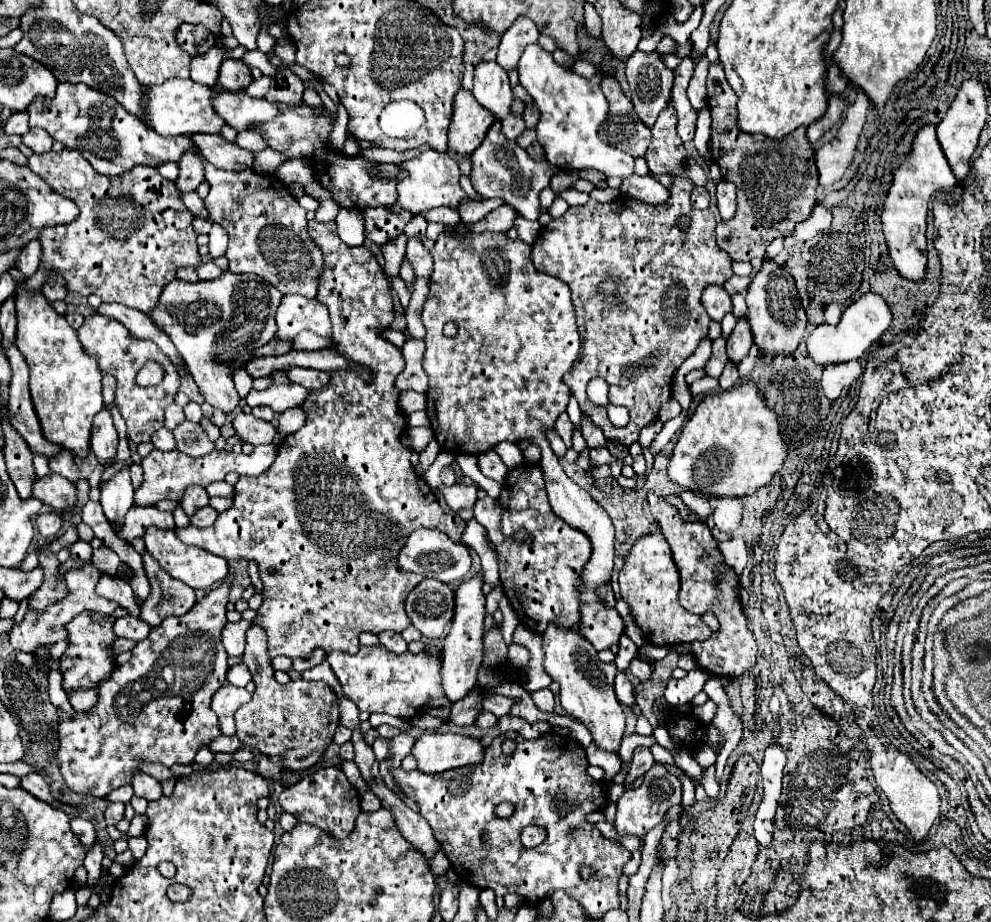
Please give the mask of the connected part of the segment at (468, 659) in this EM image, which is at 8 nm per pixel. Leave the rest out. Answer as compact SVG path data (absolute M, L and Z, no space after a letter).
M479 572L475 578L461 582L455 592L455 614L451 632L445 638L443 660L441 660L441 686L445 696L451 702L467 696L477 684L477 670L483 660L483 618L485 618L485 596L481 592L483 574Z

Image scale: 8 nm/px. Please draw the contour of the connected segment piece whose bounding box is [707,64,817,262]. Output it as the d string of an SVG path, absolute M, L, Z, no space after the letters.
M711 64L709 66L709 76L707 76L707 104L711 110L711 140L709 140L709 152L711 160L719 166L721 174L725 180L733 182L737 186L737 212L731 220L721 222L717 226L717 246L725 250L731 260L735 262L751 262L751 260L763 260L765 248L779 236L791 236L795 226L811 214L815 208L815 188L817 188L817 168L815 168L815 158L813 158L813 148L807 142L805 130L807 128L797 128L793 134L789 134L783 140L769 140L765 136L757 134L745 134L737 128L737 96L731 90L731 86L725 80L721 64Z

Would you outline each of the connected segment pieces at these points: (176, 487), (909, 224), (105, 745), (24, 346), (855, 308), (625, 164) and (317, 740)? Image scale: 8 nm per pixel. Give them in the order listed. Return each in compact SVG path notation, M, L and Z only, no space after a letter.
M265 444L265 446L255 446L251 456L241 454L233 454L233 452L223 452L223 450L213 450L207 456L201 458L191 458L185 456L179 450L171 450L171 452L161 452L161 450L153 450L147 458L141 460L141 468L143 468L143 484L139 490L135 490L135 502L139 506L153 506L159 500L173 500L179 502L185 488L189 484L199 484L199 486L209 486L211 482L219 482L225 478L225 474L229 472L237 472L237 474L245 474L245 476L257 476L261 472L265 472L273 460L275 460L277 448L273 444Z
M935 126L921 128L913 142L911 152L905 156L901 168L895 172L895 180L885 198L883 214L881 214L881 226L889 248L889 256L901 278L909 282L919 282L925 278L925 270L927 270L925 230L927 230L929 202L939 192L943 194L953 192L955 186L957 186L957 180L941 152L941 146L935 136Z
M229 580L195 602L185 616L173 616L157 628L151 628L149 636L131 650L131 660L117 666L109 680L97 684L97 704L89 712L67 716L63 710L57 710L57 762L69 790L89 796L107 796L111 790L131 784L141 762L159 762L167 768L173 764L191 764L201 746L209 746L217 736L221 736L217 714L211 710L211 698L227 680L229 670L227 652L221 642L221 630L227 624L227 594Z
M25 288L17 290L17 348L25 356L31 378L29 378L29 390L33 398L33 406L37 412L37 418L41 422L43 436L61 446L63 450L69 450L73 456L87 458L89 454L89 434L91 434L91 420L93 416L103 408L103 396L101 396L101 370L97 368L97 356L89 356L83 352L83 346L77 338L77 332L67 324L65 316L59 316L43 294L33 294Z
M867 292L843 312L837 326L821 324L807 336L809 358L819 366L857 360L873 342L879 340L879 336L889 328L889 324L891 324L891 312L885 300L873 292Z
M531 44L525 48L519 60L519 84L533 96L541 110L541 120L537 124L537 142L545 148L545 158L549 164L561 170L585 170L593 168L605 176L629 178L633 174L635 158L621 152L599 138L599 126L607 116L607 100L601 86L593 80L581 78L567 68L561 68L549 52Z
M251 624L247 630L247 646L243 652L243 662L253 672L257 690L251 702L235 712L237 738L245 746L269 758L275 756L281 758L285 770L299 772L313 768L329 748L331 736L339 726L337 696L335 696L335 720L333 720L333 690L327 684L307 682L303 678L293 680L285 686L277 684L273 678L271 662L267 658L267 636L259 624Z

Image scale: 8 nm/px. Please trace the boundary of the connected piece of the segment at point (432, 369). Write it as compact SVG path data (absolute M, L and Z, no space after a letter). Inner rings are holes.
M483 232L483 234L467 234L465 238L453 238L449 234L441 234L435 242L435 246L431 248L431 258L433 258L433 274L431 274L431 284L429 284L429 296L423 304L423 310L421 310L421 322L427 330L425 334L425 356L423 356L423 368L429 376L429 392L427 392L427 414L429 414L429 420L431 420L431 426L433 426L433 432L435 432L435 438L437 442L441 444L441 448L445 452L451 452L451 454L481 454L481 452L487 452L491 450L493 446L497 446L499 442L513 442L517 444L519 440L529 440L531 444L539 446L541 448L541 470L543 470L543 476L545 476L545 488L547 488L547 494L549 494L549 504L553 508L553 512L557 516L561 516L567 524L571 524L573 528L585 532L593 544L593 556L589 560L589 564L585 566L583 570L583 590L581 592L581 634L593 644L595 650L607 650L611 644L617 644L619 638L621 638L621 632L623 632L623 620L621 616L617 614L617 610L613 608L605 608L599 598L595 596L595 588L599 584L605 584L609 578L611 578L611 570L613 570L613 524L611 524L611 518L607 516L607 512L601 508L601 504L597 504L589 492L585 492L583 488L579 488L573 480L567 478L567 474L563 472L561 464L559 464L559 458L555 456L555 452L549 448L549 440L545 436L545 430L547 428L553 428L555 426L555 420L561 412L565 412L567 408L567 402L569 402L569 386L563 382L563 374L573 366L573 362L577 360L579 356L579 348L581 348L581 340L579 340L579 332L577 332L577 324L575 324L575 308L571 304L571 292L567 288L565 282L553 278L553 276L545 276L541 272L537 272L531 264L531 246L527 246L525 242L521 242L519 238L517 240L509 240L505 234L493 234L493 232ZM447 322L455 322L457 328L459 328L459 334L449 338L449 336L443 336L443 326Z

